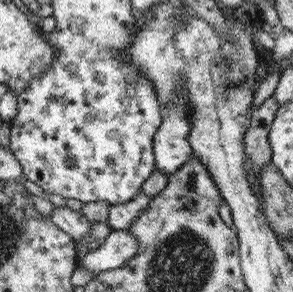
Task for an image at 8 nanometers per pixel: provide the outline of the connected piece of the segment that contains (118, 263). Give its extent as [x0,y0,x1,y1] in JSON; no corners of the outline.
[79,230,138,275]

